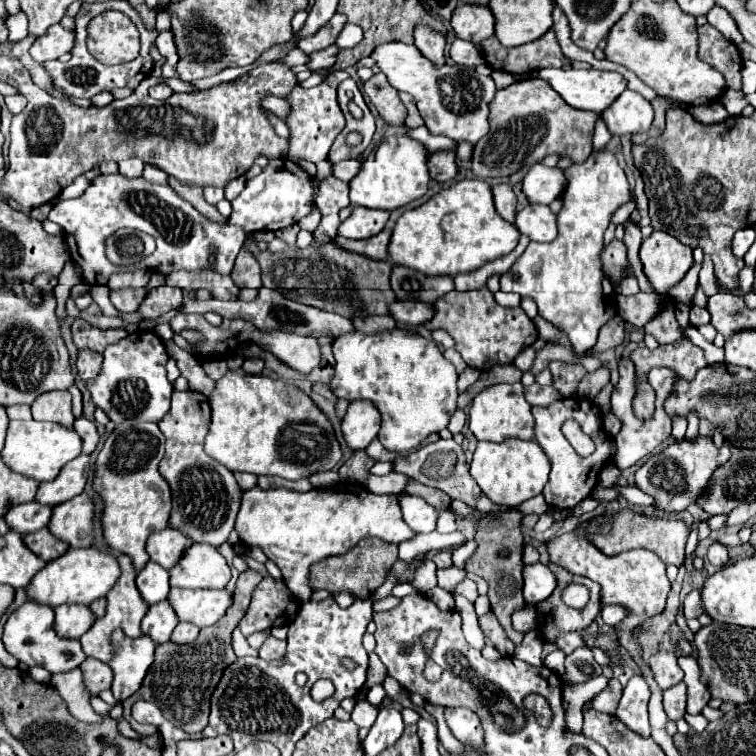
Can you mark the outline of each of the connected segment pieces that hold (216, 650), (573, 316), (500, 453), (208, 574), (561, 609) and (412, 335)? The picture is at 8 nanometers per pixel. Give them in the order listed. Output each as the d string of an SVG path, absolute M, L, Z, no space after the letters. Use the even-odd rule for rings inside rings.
M243 571L239 573L235 591L233 591L233 605L227 609L227 613L223 615L223 619L219 619L215 625L201 629L199 637L191 643L191 645L175 645L175 643L163 643L155 649L155 661L149 667L141 689L131 695L129 699L123 701L123 709L125 709L125 719L131 723L131 727L141 733L141 735L151 735L151 725L141 725L131 717L131 705L137 699L147 699L151 703L155 703L157 707L161 707L163 715L175 723L179 729L187 731L187 733L197 733L207 725L207 717L209 717L209 697L215 689L215 685L221 679L221 673L225 667L229 667L237 657L231 649L231 631L237 627L237 623L241 621L245 609L249 607L251 601L251 593L255 589L255 585L259 585L263 577L257 571Z
M609 151L591 153L585 163L573 163L563 173L567 185L561 195L563 209L557 215L559 235L551 243L531 241L511 271L501 275L501 291L531 297L539 307L539 315L569 335L577 355L585 355L597 343L601 325L615 315L613 285L607 281L599 261L603 233L613 213L623 203L633 201L633 195L625 171Z
M505 439L503 443L481 441L473 453L471 475L495 505L517 507L519 503L543 491L545 483L549 481L549 459L533 439L531 441Z
M193 543L181 561L169 569L171 587L183 589L223 589L231 579L231 571L221 553L203 543Z
M549 563L549 569L557 577L557 587L551 593L551 597L547 597L543 603L535 607L535 611L537 611L537 631L541 633L541 639L553 645L559 635L569 633L569 631L579 633L593 623L593 619L597 617L601 609L601 587L587 577L571 575L567 569L555 563ZM571 581L583 583L591 591L591 599L583 609L571 609L561 601L561 591Z
M385 329L373 335L365 335L361 331L349 331L347 335L339 335L333 339L333 355L335 355L335 375L331 379L331 391L337 399L351 401L371 401L381 413L381 429L379 441L387 451L405 453L421 445L425 437L431 433L439 433L449 425L451 415L457 409L457 371L443 357L441 349L415 333L413 329Z

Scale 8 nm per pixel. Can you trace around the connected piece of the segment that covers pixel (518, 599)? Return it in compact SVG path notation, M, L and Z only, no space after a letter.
M507 509L507 511L497 511L497 513L485 513L477 521L477 549L475 555L471 557L471 569L483 577L489 583L489 601L491 601L491 611L497 615L501 627L505 629L507 637L519 645L523 639L523 633L517 633L511 627L511 613L519 607L525 605L521 589L523 589L523 561L521 561L521 551L523 551L523 535L521 535L521 521L525 515L519 515L519 511Z

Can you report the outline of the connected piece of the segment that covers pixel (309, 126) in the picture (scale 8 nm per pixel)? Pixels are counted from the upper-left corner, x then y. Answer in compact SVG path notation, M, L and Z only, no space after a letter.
M344 70L334 71L317 87L305 89L299 82L293 87L291 95L287 95L289 103L289 115L287 115L287 127L289 127L289 159L305 159L319 163L327 159L327 153L335 141L335 137L343 131L345 119L343 113L339 111L337 103L337 87L339 84L349 78L349 74Z

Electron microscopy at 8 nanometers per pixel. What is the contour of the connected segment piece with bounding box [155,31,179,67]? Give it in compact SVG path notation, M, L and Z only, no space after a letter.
M163 31L157 35L157 47L159 47L159 53L167 59L167 65L175 67L177 61L179 61L179 55L177 55L177 49L175 49L175 43L173 43L173 35L171 31Z

